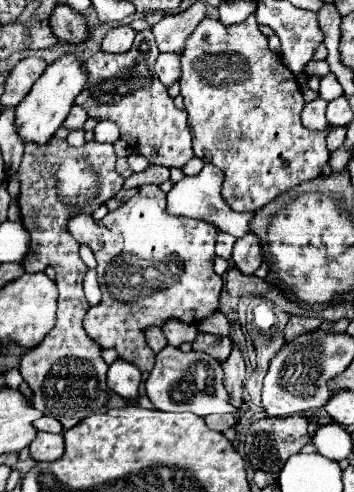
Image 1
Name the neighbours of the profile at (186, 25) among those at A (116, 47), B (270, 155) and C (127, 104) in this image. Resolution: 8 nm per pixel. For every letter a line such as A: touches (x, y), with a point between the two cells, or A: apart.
A: apart
B: touches (191, 33)
C: touches (155, 40)

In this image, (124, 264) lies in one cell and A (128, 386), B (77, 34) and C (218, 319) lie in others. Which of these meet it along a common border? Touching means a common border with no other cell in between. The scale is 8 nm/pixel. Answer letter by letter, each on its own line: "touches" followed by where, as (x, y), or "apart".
A: touches (131, 363)
B: apart
C: touches (206, 317)

